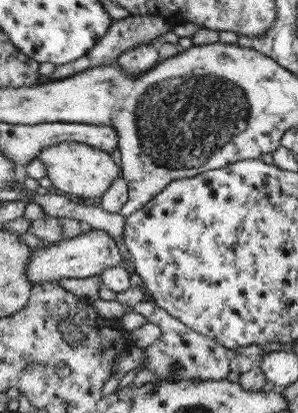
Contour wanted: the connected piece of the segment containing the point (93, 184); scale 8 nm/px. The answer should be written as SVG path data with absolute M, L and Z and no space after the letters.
M60 142L48 146L47 149L43 149L39 153L37 160L41 160L45 164L47 176L59 192L73 194L77 198L101 197L107 192L113 181L121 175L119 166L115 164L110 154L99 148L94 148L94 146L79 142Z

